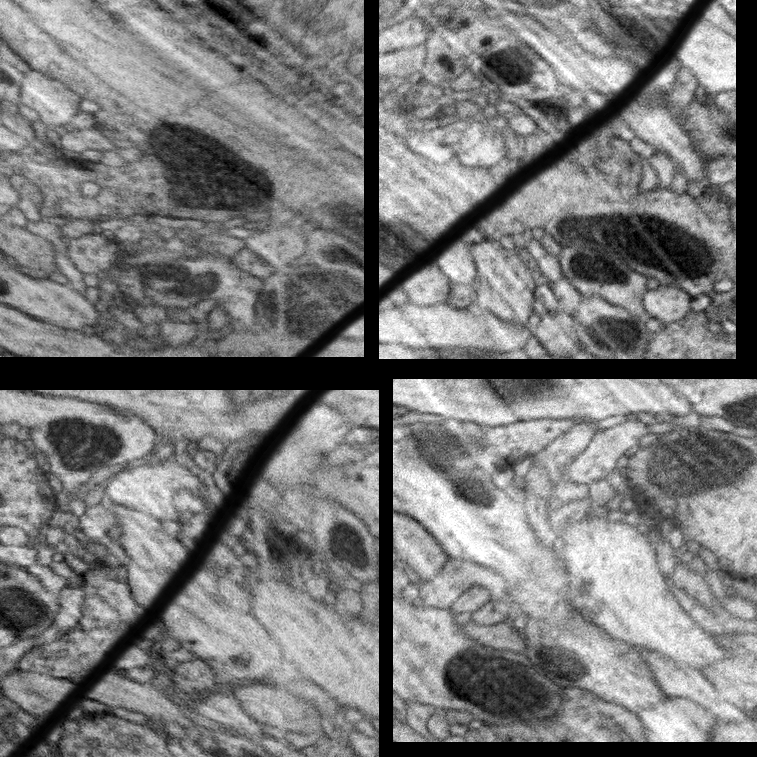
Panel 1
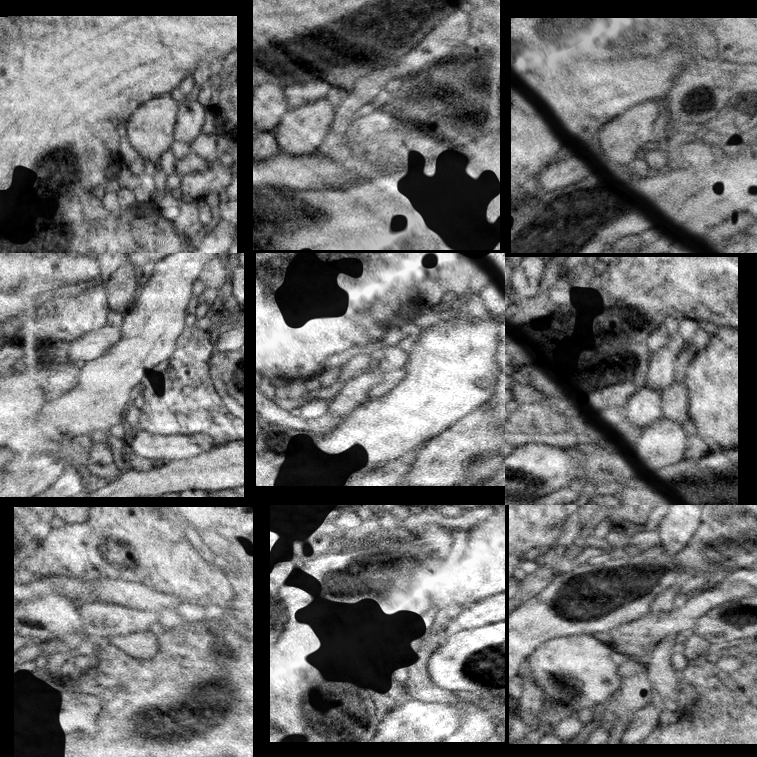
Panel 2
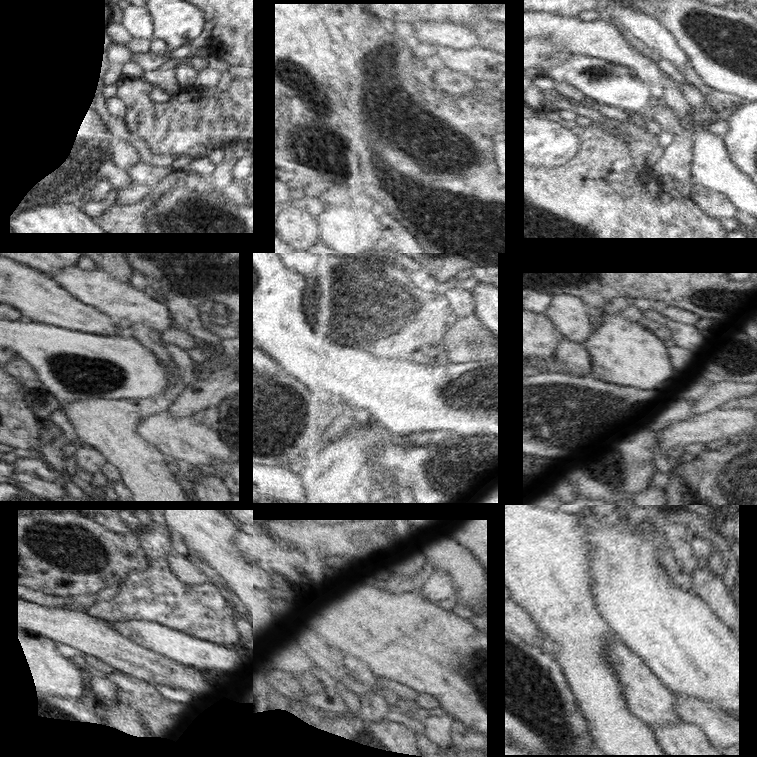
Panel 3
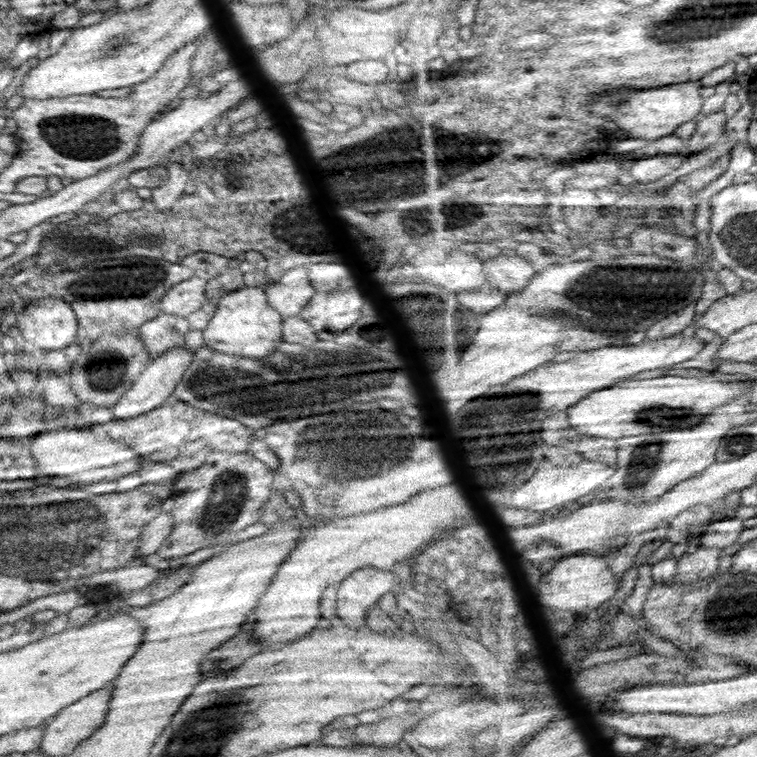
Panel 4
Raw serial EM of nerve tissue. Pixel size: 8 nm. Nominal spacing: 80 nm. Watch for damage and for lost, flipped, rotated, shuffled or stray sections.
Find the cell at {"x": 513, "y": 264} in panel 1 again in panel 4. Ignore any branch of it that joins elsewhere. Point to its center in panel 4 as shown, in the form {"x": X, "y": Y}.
{"x": 244, "y": 325}

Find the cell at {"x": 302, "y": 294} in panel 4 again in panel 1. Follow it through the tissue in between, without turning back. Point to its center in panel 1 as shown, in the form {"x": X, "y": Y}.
{"x": 456, "y": 259}

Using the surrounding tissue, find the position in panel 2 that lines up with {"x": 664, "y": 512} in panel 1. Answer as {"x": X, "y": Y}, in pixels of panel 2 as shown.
{"x": 386, "y": 308}

